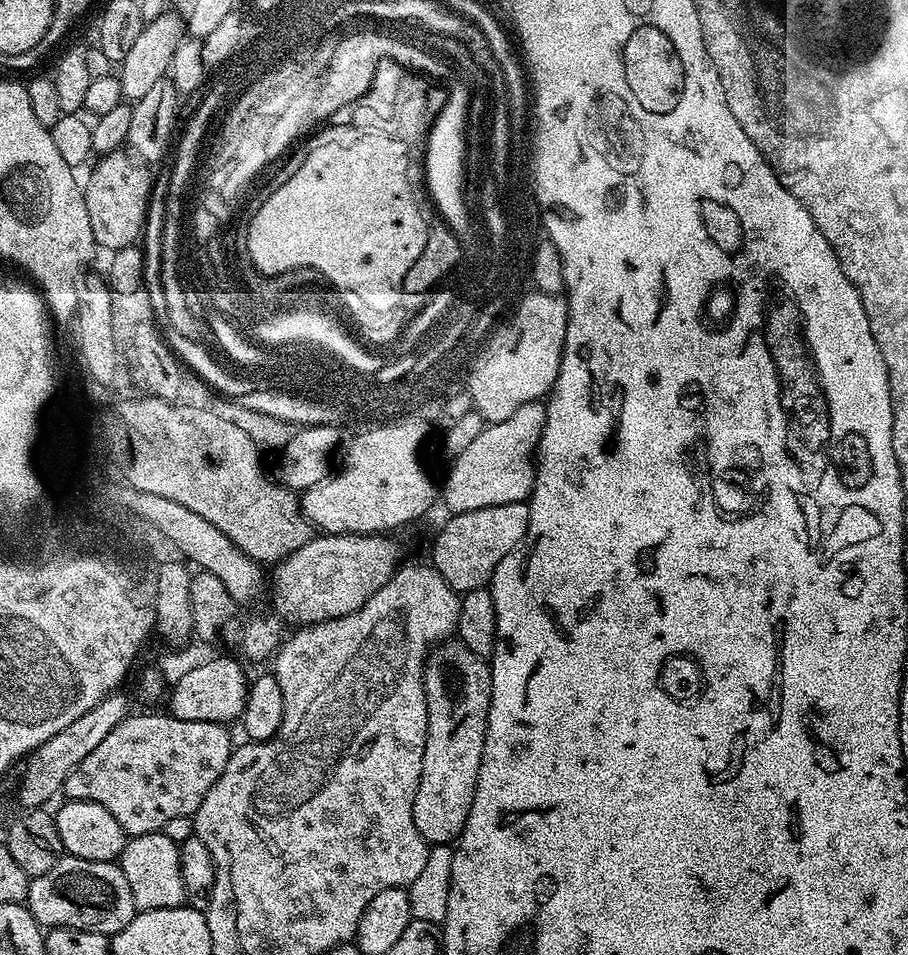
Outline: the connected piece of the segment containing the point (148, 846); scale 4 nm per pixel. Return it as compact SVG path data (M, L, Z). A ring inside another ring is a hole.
M164 831L131 837L125 843L118 863L122 874L126 874L126 882L130 882L130 894L134 894L139 911L178 908L185 903L186 886L182 880L180 846L166 838Z

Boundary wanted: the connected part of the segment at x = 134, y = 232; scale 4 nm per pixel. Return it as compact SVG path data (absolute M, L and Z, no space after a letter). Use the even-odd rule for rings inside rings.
M124 150L101 155L96 161L96 165L91 165L93 168L88 176L88 185L85 183L82 188L86 214L90 214L90 230L94 230L94 238L101 249L115 250L135 245L141 239L144 220L148 217L148 196L152 193L153 177L148 176L149 169L140 160Z

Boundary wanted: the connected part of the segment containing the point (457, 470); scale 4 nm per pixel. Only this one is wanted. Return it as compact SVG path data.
M537 402L518 406L510 418L497 424L488 424L478 434L478 438L471 442L466 450L462 450L451 461L452 469L448 472L444 484L442 480L442 504L449 509L449 513L465 512L466 510L482 510L482 506L502 506L506 502L525 503L532 495L532 487L536 481L536 465L534 453L540 443L540 435L546 422L546 407Z

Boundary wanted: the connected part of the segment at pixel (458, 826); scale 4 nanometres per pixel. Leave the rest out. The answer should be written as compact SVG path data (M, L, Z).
M441 642L429 651L424 662L424 693L426 694L426 746L422 754L422 778L414 794L414 826L429 846L451 845L459 841L474 802L478 770L488 729L488 711L492 705L492 669L483 656L474 654L459 642Z

